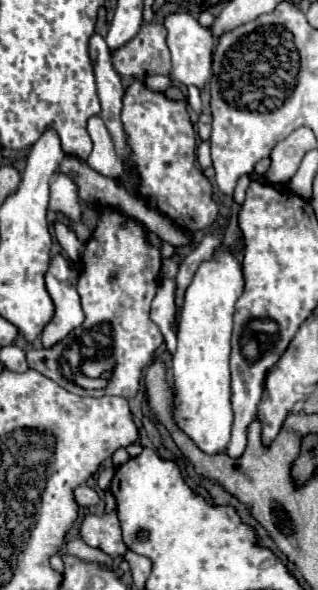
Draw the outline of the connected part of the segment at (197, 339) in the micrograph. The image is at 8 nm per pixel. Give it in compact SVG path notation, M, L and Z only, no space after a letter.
M220 248L214 260L200 264L184 296L182 318L178 326L178 350L172 358L174 374L174 424L206 454L226 452L232 430L230 408L230 334L234 304L242 296L244 278L238 258Z

